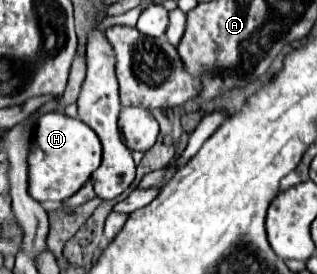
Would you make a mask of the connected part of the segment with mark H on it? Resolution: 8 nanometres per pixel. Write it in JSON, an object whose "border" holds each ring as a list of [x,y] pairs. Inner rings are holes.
{"border":[[[48,112],[38,118],[34,144],[28,156],[30,168],[30,196],[38,202],[54,200],[62,202],[76,194],[90,174],[100,166],[102,146],[96,132],[78,118],[70,118],[62,112]]]}

